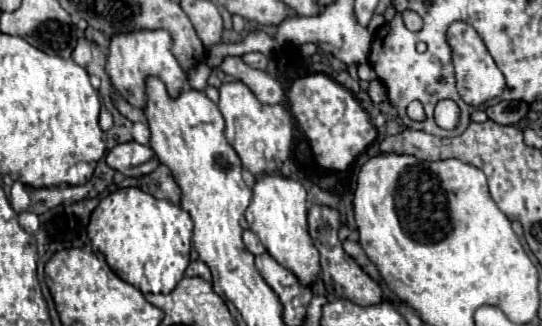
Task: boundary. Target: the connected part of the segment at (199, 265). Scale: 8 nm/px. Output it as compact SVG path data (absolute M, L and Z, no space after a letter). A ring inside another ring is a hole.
M196 260L196 262L192 262L190 266L188 266L188 270L186 270L186 276L200 276L200 278L204 278L206 282L212 282L212 274L210 274L210 268L202 262L202 260Z

